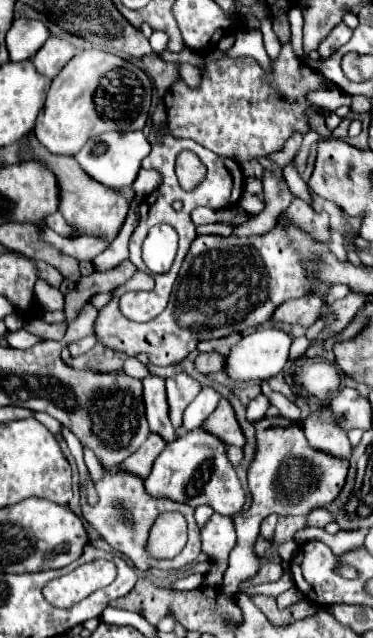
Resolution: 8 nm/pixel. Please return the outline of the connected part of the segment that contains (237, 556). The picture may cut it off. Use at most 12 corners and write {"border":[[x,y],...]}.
{"border":[[254,423],[254,501],[220,587],[256,577],[262,519],[306,517],[340,495],[350,467],[310,447],[300,423]]}

